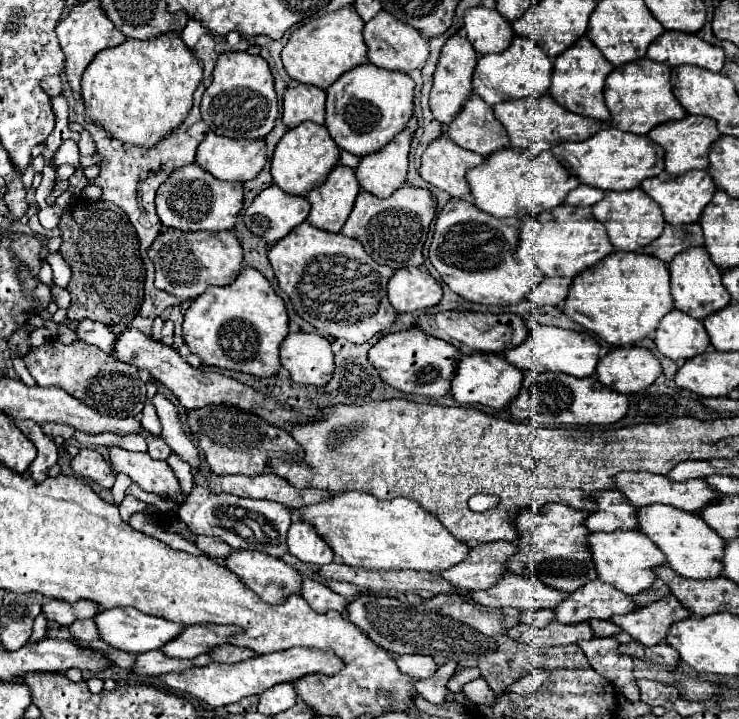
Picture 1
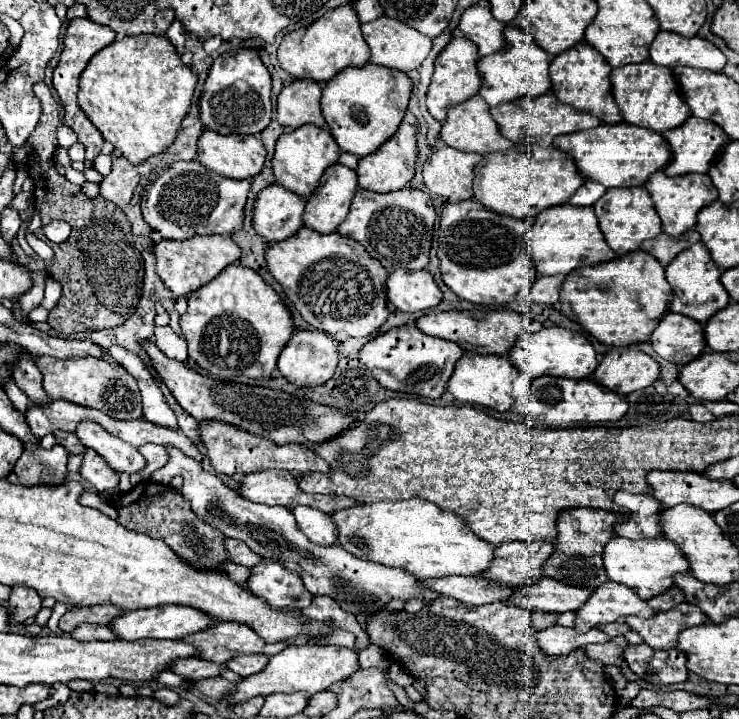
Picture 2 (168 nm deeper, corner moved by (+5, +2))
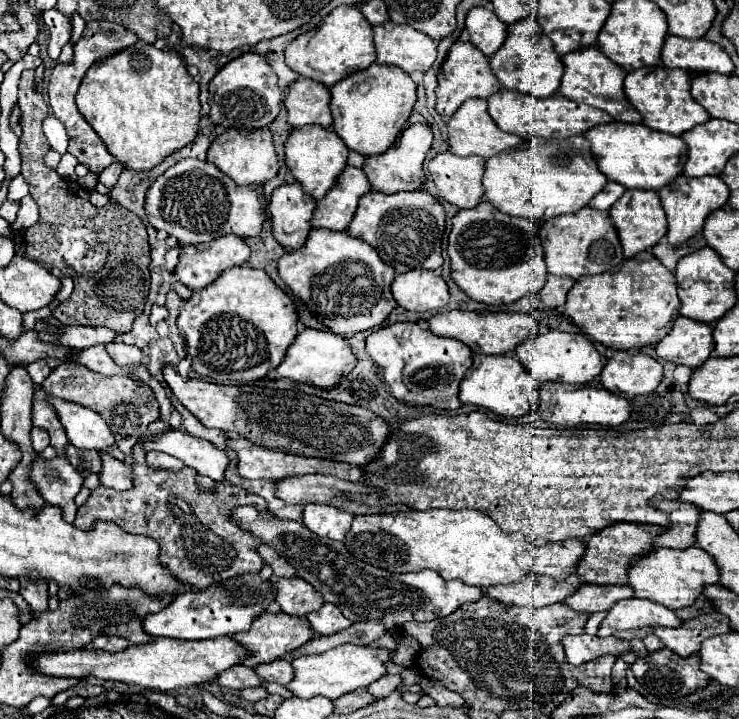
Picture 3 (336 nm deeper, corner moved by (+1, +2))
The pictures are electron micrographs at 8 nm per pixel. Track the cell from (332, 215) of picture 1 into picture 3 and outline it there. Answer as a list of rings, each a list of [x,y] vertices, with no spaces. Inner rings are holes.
[[[347,165],[339,175],[335,187],[317,201],[313,213],[313,227],[323,227],[331,231],[345,231],[357,211],[357,201],[371,191],[367,175],[359,167]]]

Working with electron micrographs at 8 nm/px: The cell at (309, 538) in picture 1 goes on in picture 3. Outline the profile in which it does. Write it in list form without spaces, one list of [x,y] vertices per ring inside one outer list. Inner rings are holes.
[[[305,505],[303,523],[319,537],[329,537],[343,541],[347,531],[351,529],[355,515],[341,511],[331,505]]]

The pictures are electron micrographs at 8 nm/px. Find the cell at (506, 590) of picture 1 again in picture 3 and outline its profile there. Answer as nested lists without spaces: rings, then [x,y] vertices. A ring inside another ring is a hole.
[[[583,585],[569,599],[565,599],[565,603],[575,611],[595,613],[595,611],[609,611],[617,601],[631,597],[635,597],[635,593],[633,589],[629,589],[629,585],[621,585],[621,587]]]

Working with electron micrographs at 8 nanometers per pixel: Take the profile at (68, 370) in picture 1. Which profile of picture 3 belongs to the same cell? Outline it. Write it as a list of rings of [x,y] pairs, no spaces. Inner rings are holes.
[[[65,361],[51,371],[51,375],[43,381],[41,387],[45,389],[47,395],[61,397],[61,399],[73,401],[73,403],[81,403],[83,407],[99,413],[105,419],[105,423],[109,425],[113,435],[133,437],[133,439],[115,439],[117,447],[125,453],[125,457],[127,457],[125,463],[129,467],[133,465],[133,461],[131,461],[133,443],[141,437],[141,433],[147,429],[149,423],[159,419],[159,405],[157,405],[157,399],[153,397],[151,389],[147,385],[137,383],[131,377],[105,377],[105,375],[85,369],[83,365],[73,365],[69,361]]]

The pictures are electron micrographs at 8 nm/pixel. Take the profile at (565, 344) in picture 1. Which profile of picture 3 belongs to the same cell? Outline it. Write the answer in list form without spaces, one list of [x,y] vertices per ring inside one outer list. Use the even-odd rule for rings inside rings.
[[[549,331],[545,335],[537,335],[527,339],[515,349],[515,357],[527,367],[527,371],[537,379],[537,383],[545,381],[563,381],[563,383],[577,383],[585,385],[593,381],[601,369],[603,361],[593,347],[593,343],[581,333],[563,333],[563,331]]]

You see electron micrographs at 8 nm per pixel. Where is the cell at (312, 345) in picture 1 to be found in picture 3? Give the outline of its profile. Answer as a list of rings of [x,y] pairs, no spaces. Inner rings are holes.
[[[303,329],[297,335],[297,341],[289,347],[289,353],[285,353],[285,361],[275,369],[279,377],[293,379],[297,383],[307,383],[321,389],[335,387],[341,377],[345,377],[353,367],[357,365],[357,359],[347,343],[345,337],[335,335],[331,331],[319,331],[319,329]]]

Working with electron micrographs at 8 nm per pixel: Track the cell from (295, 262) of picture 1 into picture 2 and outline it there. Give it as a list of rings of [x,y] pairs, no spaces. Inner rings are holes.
[[[301,227],[293,237],[271,243],[265,251],[265,261],[269,261],[269,273],[283,287],[293,307],[319,331],[329,335],[343,331],[357,339],[371,337],[389,317],[385,295],[389,273],[349,237],[339,233],[323,235]],[[277,253],[281,253],[281,267],[277,267]]]

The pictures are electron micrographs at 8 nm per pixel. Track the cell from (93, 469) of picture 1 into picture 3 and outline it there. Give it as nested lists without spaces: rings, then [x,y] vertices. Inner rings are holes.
[[[103,453],[103,469],[99,473],[101,485],[111,487],[115,491],[127,491],[133,487],[133,471],[123,461],[111,457],[109,453]]]

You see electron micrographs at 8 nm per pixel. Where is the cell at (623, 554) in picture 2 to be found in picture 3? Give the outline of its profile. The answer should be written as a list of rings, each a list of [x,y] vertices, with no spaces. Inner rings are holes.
[[[701,547],[657,549],[637,557],[629,569],[629,587],[633,587],[635,597],[661,603],[673,611],[693,605],[705,585],[719,585],[719,569],[713,557],[709,557]]]

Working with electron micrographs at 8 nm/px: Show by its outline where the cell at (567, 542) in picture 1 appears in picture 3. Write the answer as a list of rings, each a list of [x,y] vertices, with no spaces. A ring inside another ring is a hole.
[[[617,523],[613,527],[601,529],[601,533],[593,533],[587,541],[587,551],[585,557],[579,561],[577,575],[581,575],[587,583],[595,585],[627,585],[627,571],[633,561],[633,557],[651,553],[657,549],[653,545],[653,537],[657,533],[665,533],[663,527],[657,525],[639,525],[639,523]]]

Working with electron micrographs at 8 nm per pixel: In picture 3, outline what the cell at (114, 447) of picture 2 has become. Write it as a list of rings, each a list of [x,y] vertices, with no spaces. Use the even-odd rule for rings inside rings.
[[[49,397],[49,405],[53,405],[53,411],[59,415],[69,443],[77,449],[103,451],[111,443],[115,443],[111,429],[97,413],[85,409],[83,405],[61,401],[57,397]]]

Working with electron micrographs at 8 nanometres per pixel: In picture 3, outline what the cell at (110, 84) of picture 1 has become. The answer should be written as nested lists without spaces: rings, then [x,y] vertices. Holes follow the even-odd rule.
[[[143,41],[93,65],[81,81],[77,93],[77,107],[83,119],[101,137],[107,151],[119,163],[123,163],[125,169],[135,169],[135,171],[153,169],[177,149],[193,143],[199,133],[199,121],[201,121],[199,85],[187,73],[183,59],[175,51],[155,49],[153,45]]]

